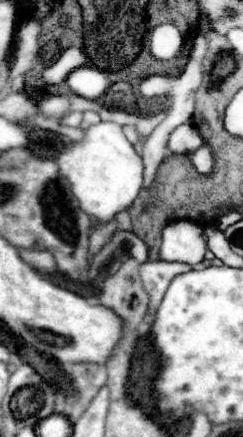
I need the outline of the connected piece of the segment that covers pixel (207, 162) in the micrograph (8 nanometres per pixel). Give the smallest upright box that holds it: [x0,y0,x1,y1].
[185,145,215,175]

